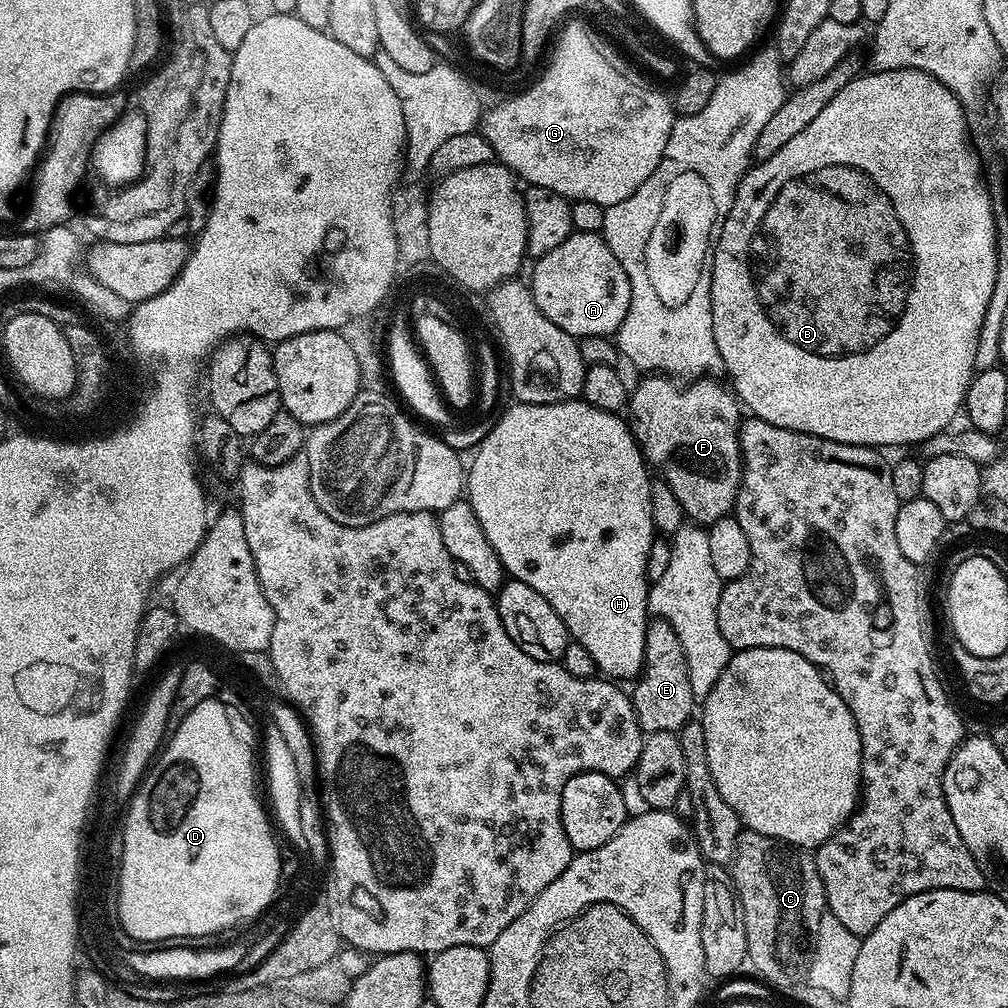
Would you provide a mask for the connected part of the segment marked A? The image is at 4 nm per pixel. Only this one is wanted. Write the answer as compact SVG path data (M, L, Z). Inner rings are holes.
M573 231L571 236L550 250L550 254L539 257L532 268L532 280L530 287L534 302L538 302L538 310L554 326L562 326L566 334L574 337L582 336L607 336L615 337L616 331L622 326L622 318L626 318L626 310L630 310L630 278L626 278L626 270L622 270L622 262L614 258L614 250L605 242L603 235L599 232L577 232Z

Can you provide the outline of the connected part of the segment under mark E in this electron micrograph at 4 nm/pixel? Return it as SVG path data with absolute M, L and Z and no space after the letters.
M659 618L649 619L644 664L640 668L640 675L635 684L636 689L630 692L632 709L638 718L638 726L645 734L649 732L679 733L682 725L693 719L694 697L686 666L686 654L670 622Z

